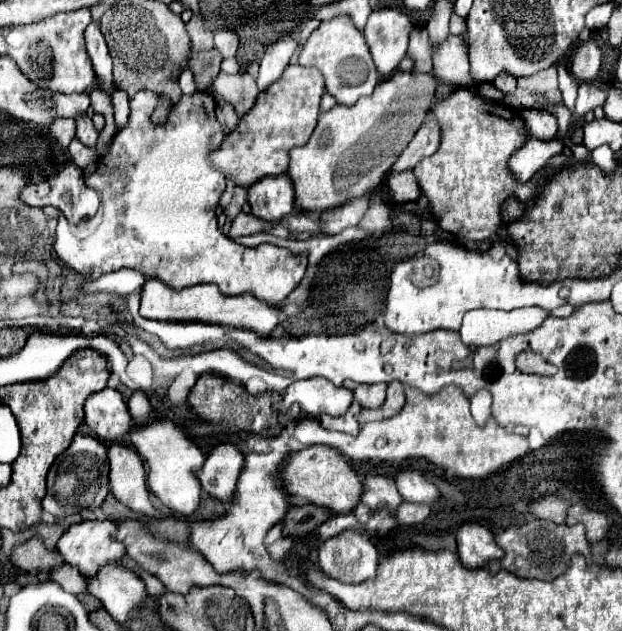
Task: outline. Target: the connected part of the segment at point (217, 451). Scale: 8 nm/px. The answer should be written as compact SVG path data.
M220 443L212 447L204 465L198 471L202 489L220 501L228 501L234 493L242 463L244 455L232 443Z

